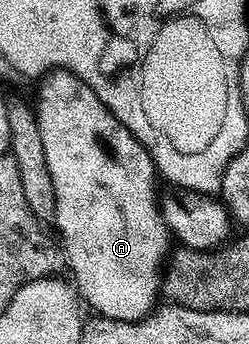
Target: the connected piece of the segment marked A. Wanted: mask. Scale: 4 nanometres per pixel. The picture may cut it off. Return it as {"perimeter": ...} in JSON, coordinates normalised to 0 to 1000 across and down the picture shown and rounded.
{"perimeter":[[[221,206],[173,224],[161,247],[169,253],[153,262],[153,297],[145,294],[161,407],[177,407],[177,456],[193,462],[193,500],[209,500],[209,547],[225,547],[217,645],[225,660],[233,657],[237,674],[249,677],[241,715],[257,730],[261,770],[273,785],[297,794],[297,808],[289,805],[293,828],[305,834],[325,875],[349,892],[361,887],[382,901],[382,916],[482,930],[486,936],[558,936],[570,924],[598,922],[622,892],[639,887],[635,849],[643,860],[643,846],[659,831],[659,776],[671,770],[675,741],[691,727],[691,718],[683,721],[691,683],[651,625],[643,561],[635,564],[643,517],[622,497],[618,468],[606,465],[602,445],[570,427],[562,407],[546,407],[546,395],[530,395],[530,384],[514,384],[514,372],[498,372],[498,360],[482,360],[482,349],[466,349],[466,337],[414,302],[402,279],[386,279],[386,267],[369,267],[297,215],[277,215],[265,206]]]}

